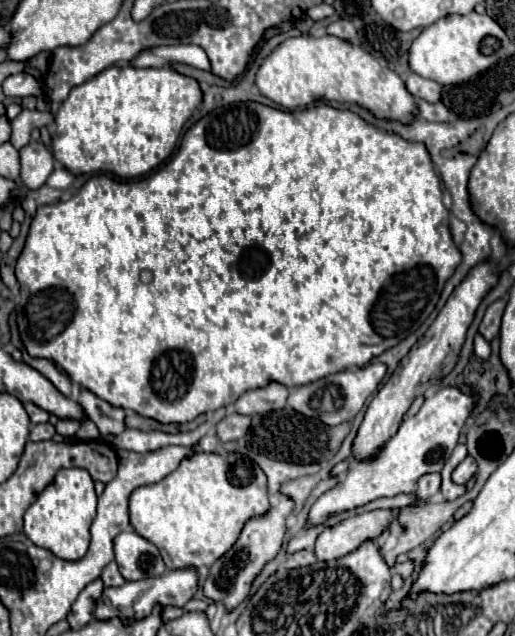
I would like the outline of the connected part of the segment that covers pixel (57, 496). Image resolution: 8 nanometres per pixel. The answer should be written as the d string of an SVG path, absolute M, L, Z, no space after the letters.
M80 467L60 469L54 481L40 491L36 501L28 507L24 515L24 533L34 545L50 549L60 559L82 559L90 543L90 523L94 521L94 511L96 493L90 473Z

